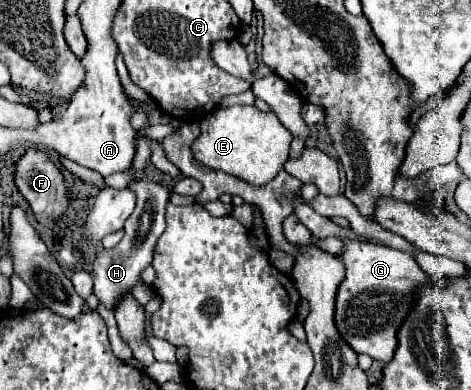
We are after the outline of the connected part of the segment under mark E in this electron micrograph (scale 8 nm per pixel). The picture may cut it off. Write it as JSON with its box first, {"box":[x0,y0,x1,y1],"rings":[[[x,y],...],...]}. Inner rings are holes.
{"box":[192,106,292,186],"rings":[[[230,106],[210,112],[202,122],[202,134],[192,144],[194,158],[214,170],[238,176],[254,186],[270,182],[286,164],[292,134],[274,112],[260,112],[256,106]]]}

